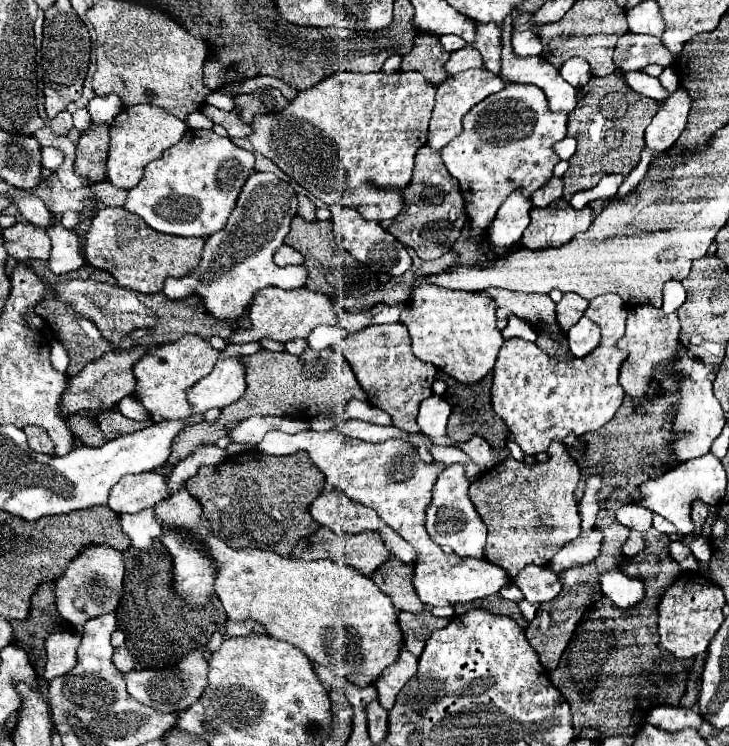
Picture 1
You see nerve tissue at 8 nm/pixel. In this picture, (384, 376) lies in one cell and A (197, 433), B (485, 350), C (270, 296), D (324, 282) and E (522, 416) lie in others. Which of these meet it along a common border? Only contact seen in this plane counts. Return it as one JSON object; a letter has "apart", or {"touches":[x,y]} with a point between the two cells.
{"A":{"touches":[352,371]},"B":{"touches":[413,352]},"C":{"touches":[360,329]},"D":"apart","E":"apart"}

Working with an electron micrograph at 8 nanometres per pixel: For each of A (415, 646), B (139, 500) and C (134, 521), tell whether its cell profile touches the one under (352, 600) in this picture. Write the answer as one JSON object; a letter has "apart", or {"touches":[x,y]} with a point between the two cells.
{"A":{"touches":[401,629]},"B":{"touches":[160,501]},"C":{"touches":[157,518]}}

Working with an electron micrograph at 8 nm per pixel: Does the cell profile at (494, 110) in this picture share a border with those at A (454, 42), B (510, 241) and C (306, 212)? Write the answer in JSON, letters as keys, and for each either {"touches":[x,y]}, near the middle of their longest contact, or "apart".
{"A":"apart","B":{"touches":[502,204]},"C":"apart"}

